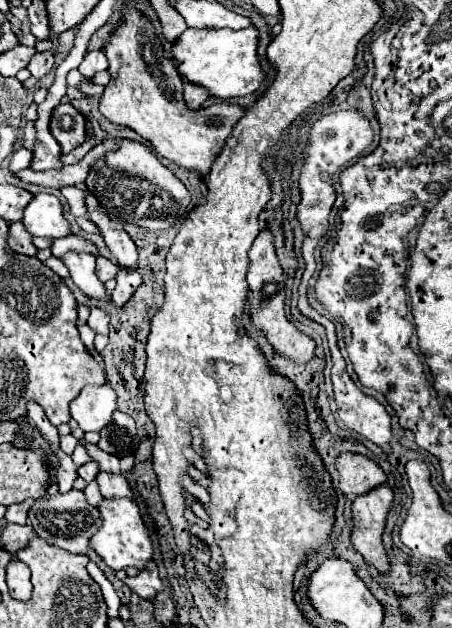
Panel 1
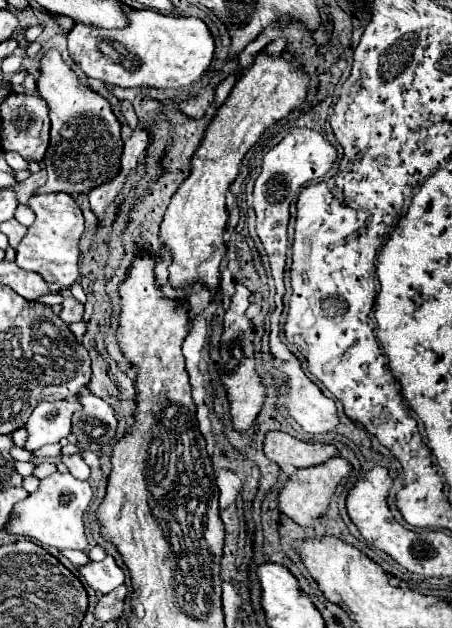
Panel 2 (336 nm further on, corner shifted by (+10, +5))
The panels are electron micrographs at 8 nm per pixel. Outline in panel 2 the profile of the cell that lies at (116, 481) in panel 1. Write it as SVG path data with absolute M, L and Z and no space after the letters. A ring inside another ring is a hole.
M76 452L72 456L62 456L62 462L68 466L70 474L76 476L78 480L88 480L90 478L90 466L84 462L80 452Z

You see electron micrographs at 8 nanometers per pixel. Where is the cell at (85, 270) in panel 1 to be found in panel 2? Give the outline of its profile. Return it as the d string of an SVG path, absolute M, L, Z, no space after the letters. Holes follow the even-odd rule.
M62 192L36 194L30 198L28 206L34 210L36 222L28 228L26 236L22 238L22 242L16 248L16 264L24 270L40 272L42 278L48 284L52 284L54 290L66 290L80 276L78 242L80 242L80 236L84 232L84 216L82 216L78 204Z

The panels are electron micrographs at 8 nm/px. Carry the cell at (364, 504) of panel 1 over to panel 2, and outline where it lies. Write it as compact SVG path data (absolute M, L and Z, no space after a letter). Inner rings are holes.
M340 456L330 458L328 462L324 462L324 464L320 464L320 466L312 466L312 468L302 468L302 470L298 470L298 472L292 476L292 480L284 486L282 494L280 494L280 510L282 510L288 518L292 518L296 524L300 524L300 526L310 526L312 522L316 522L316 520L320 520L320 518L326 516L336 486L338 486L350 472L352 472L350 462L346 462L346 460L340 458Z

